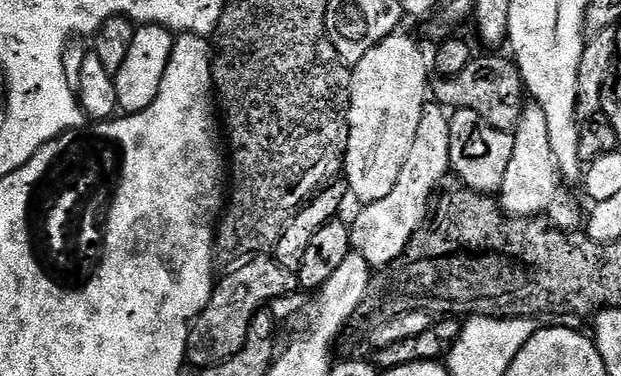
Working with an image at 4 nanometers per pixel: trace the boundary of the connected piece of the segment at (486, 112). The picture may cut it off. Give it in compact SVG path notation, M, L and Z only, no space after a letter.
M480 58L470 61L455 77L440 78L436 83L435 100L441 107L449 111L469 110L478 112L486 124L499 130L515 131L521 121L520 113L524 110L526 91L524 81L520 79L520 69L515 61L504 58Z

